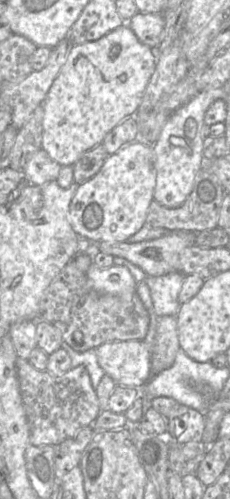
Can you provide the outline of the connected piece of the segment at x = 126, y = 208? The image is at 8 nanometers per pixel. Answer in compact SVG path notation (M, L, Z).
M135 140L109 155L99 172L78 186L70 203L69 223L81 239L92 244L127 242L145 224L155 186L153 146Z

